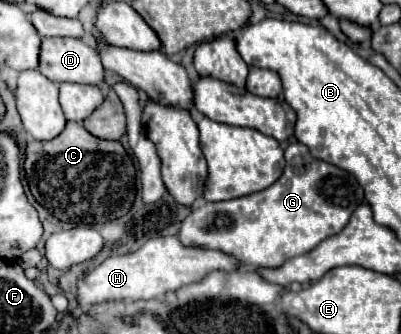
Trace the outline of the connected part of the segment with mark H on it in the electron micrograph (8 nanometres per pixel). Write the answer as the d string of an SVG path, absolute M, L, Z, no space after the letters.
M155 237L149 239L143 247L127 255L107 257L93 271L85 273L77 281L77 305L89 307L103 301L137 301L137 299L153 299L161 297L167 291L175 291L183 285L195 283L203 279L211 271L233 271L237 261L223 253L199 247L185 247L177 237Z

